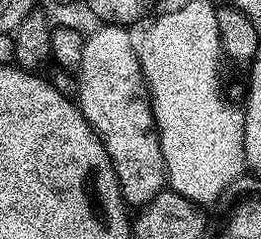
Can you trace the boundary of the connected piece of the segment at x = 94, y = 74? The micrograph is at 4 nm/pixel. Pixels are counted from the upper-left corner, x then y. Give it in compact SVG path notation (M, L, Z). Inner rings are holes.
M103 24L97 32L86 35L85 52L81 56L81 64L77 71L79 80L77 105L86 116L87 123L99 133L103 147L107 150L107 155L111 157L111 163L119 181L117 190L118 193L123 193L122 201L128 207L142 208L148 206L167 186L167 169L165 156L161 152L159 130L155 127L151 92L147 88L146 80L143 79L139 52L136 43L134 41L131 43L131 33L130 29L122 26Z

